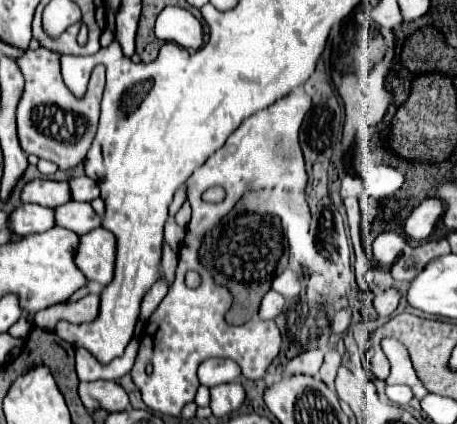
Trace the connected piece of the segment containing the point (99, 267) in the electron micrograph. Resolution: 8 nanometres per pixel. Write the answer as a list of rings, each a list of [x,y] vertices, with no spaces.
[[[104,228],[80,236],[80,244],[74,252],[74,264],[84,272],[88,280],[89,294],[100,297],[102,288],[114,276],[116,238]]]

